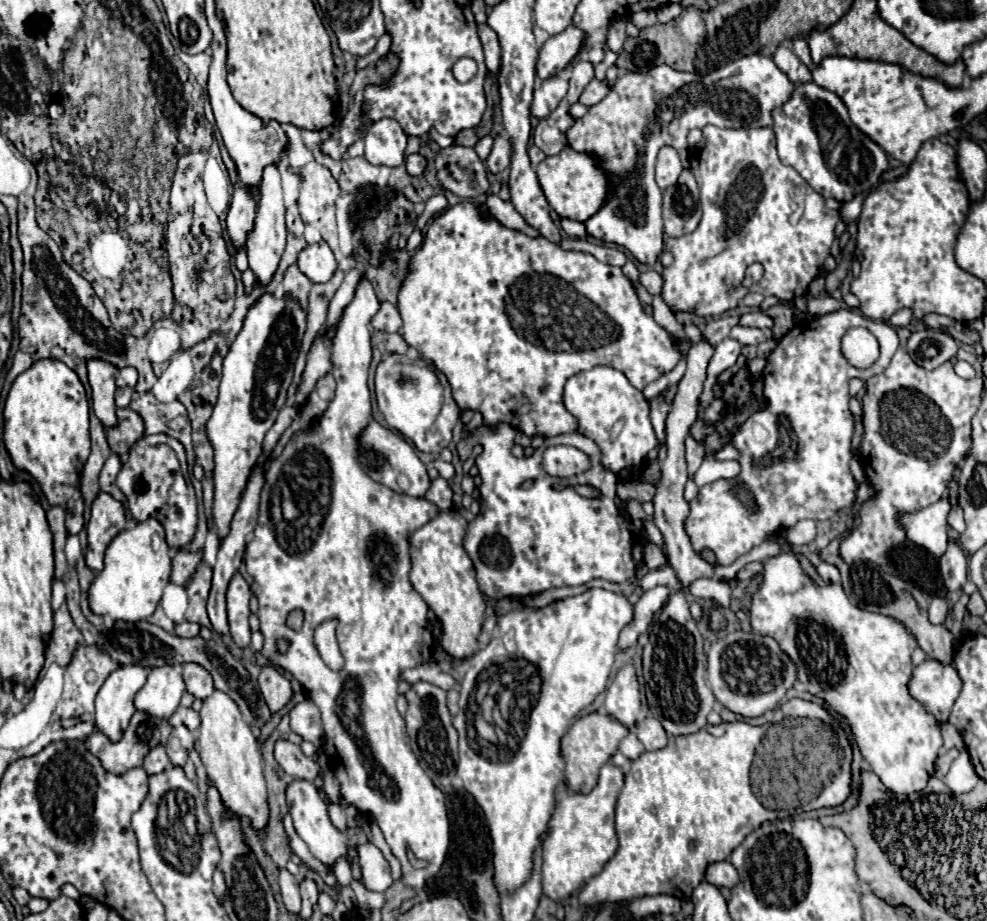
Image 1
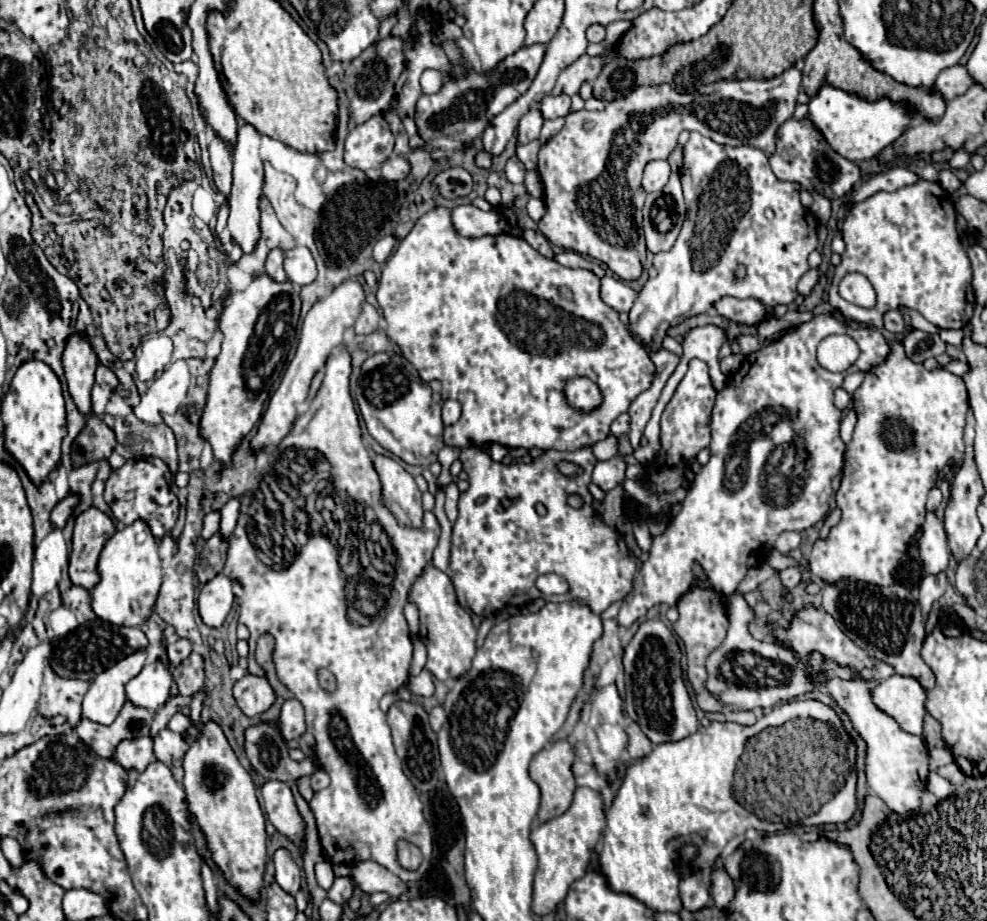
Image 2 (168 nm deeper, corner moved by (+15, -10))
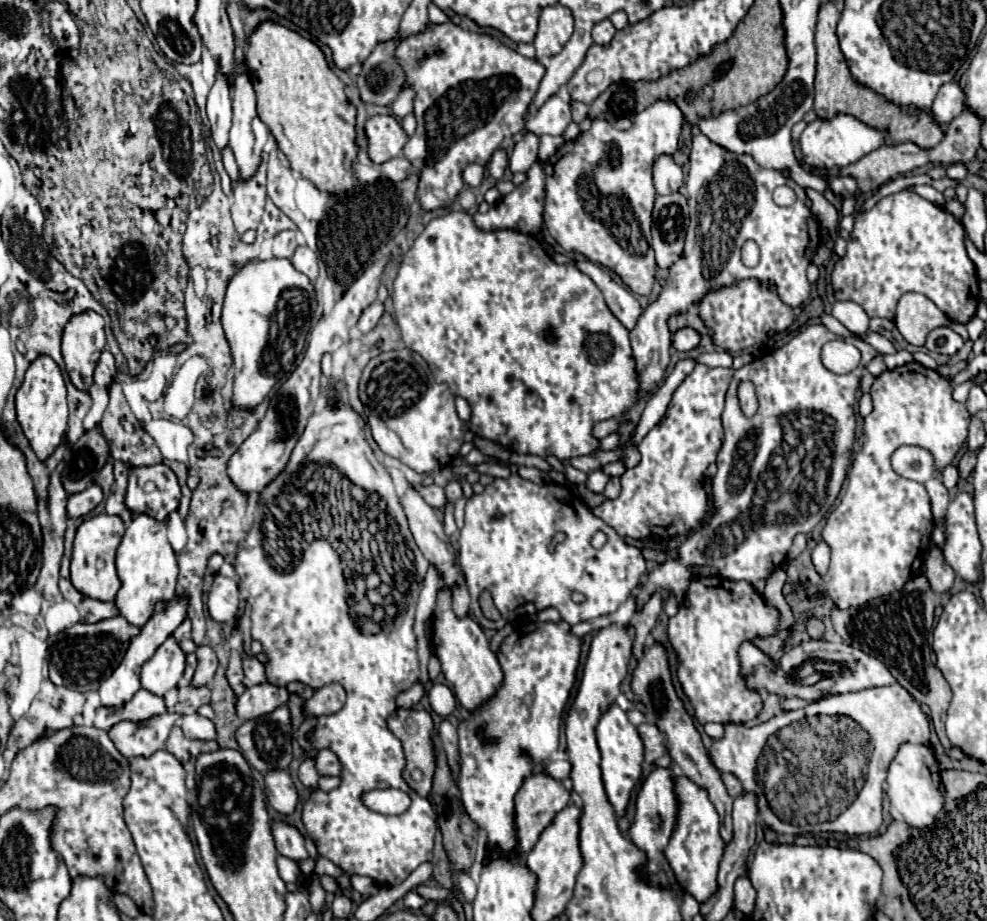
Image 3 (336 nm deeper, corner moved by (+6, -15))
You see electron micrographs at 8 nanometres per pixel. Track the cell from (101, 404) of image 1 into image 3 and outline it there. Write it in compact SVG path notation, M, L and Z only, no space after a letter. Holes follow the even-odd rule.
M86 311L82 315L76 315L64 327L62 355L70 381L80 391L90 391L94 383L92 381L94 367L104 347L106 347L104 319L98 313Z

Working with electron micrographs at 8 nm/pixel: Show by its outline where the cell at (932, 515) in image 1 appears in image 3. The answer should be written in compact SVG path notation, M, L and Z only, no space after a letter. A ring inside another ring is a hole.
M954 465L946 467L942 473L942 483L946 489L954 489L958 485L958 469Z

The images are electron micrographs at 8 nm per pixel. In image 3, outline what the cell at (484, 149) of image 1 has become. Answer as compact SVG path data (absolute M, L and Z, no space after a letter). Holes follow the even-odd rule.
M498 149L492 159L490 159L490 165L488 165L488 171L494 179L500 179L504 175L504 169L508 165L508 157L506 157L506 151L504 149Z

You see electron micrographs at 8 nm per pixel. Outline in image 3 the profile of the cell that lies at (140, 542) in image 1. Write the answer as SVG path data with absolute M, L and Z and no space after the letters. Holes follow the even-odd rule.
M138 515L126 527L122 543L116 553L116 569L120 577L120 589L116 593L116 607L120 615L136 627L142 627L158 603L170 603L174 599L174 587L178 577L176 555L166 537L166 523L156 521L150 515Z

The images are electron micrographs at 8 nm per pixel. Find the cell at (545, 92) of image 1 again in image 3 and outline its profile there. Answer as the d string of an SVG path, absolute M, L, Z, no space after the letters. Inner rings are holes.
M528 131L522 137L522 141L516 143L514 153L510 157L510 169L512 169L512 173L528 171L538 161L538 147L540 147L540 137Z

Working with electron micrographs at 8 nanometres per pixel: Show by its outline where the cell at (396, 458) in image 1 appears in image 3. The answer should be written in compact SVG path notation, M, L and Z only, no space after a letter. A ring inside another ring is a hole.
M408 485L406 493L400 497L404 513L410 523L410 531L414 535L416 545L424 553L424 557L438 567L442 583L452 587L462 581L458 567L454 567L454 549L450 539L444 535L444 525L438 519L436 511L418 495L416 487Z

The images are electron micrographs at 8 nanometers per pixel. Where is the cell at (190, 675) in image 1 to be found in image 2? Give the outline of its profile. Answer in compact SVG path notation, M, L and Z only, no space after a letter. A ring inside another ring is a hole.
M191 652L191 656L173 670L173 680L177 684L179 694L183 696L193 696L195 692L199 692L205 682L203 656L199 652Z

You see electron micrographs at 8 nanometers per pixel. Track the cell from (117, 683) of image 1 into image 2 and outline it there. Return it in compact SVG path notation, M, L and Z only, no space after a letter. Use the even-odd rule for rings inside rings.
M139 648L131 656L123 658L121 662L113 664L109 670L99 674L89 684L89 690L83 698L83 716L93 722L111 724L127 700L125 684L141 672L145 660L147 650Z

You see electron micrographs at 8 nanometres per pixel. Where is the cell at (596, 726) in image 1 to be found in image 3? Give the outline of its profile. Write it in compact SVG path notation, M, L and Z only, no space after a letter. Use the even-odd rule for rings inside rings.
M546 771L534 773L522 783L516 795L516 829L518 829L518 839L520 839L520 845L518 845L520 855L526 855L534 847L540 833L550 823L554 823L554 815L558 815L558 811L562 811L568 803L570 803L570 791L562 785L562 781L550 777Z

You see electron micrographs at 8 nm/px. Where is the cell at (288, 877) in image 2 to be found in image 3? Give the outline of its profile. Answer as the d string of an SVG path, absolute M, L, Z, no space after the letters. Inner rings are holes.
M272 823L272 835L276 843L276 851L294 863L302 863L308 859L308 851L304 847L304 837L296 827L284 823Z

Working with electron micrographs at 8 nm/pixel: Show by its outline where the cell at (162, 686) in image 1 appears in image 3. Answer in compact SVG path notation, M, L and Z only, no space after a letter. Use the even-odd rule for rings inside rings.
M168 637L168 641L158 647L154 657L144 663L142 675L140 675L142 687L154 695L164 697L182 679L184 661L186 661L186 655L178 647L178 643L172 637Z

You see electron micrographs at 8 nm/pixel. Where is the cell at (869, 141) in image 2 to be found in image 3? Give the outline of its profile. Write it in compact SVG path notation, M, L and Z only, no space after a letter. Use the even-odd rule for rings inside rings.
M838 113L830 119L816 119L816 121L808 123L808 127L804 129L804 133L800 137L800 151L802 151L802 159L812 167L842 169L842 167L848 167L850 163L856 163L858 159L866 157L870 151L876 151L886 141L888 141L888 131L874 129L874 127L862 123L860 119L856 119L854 115Z

